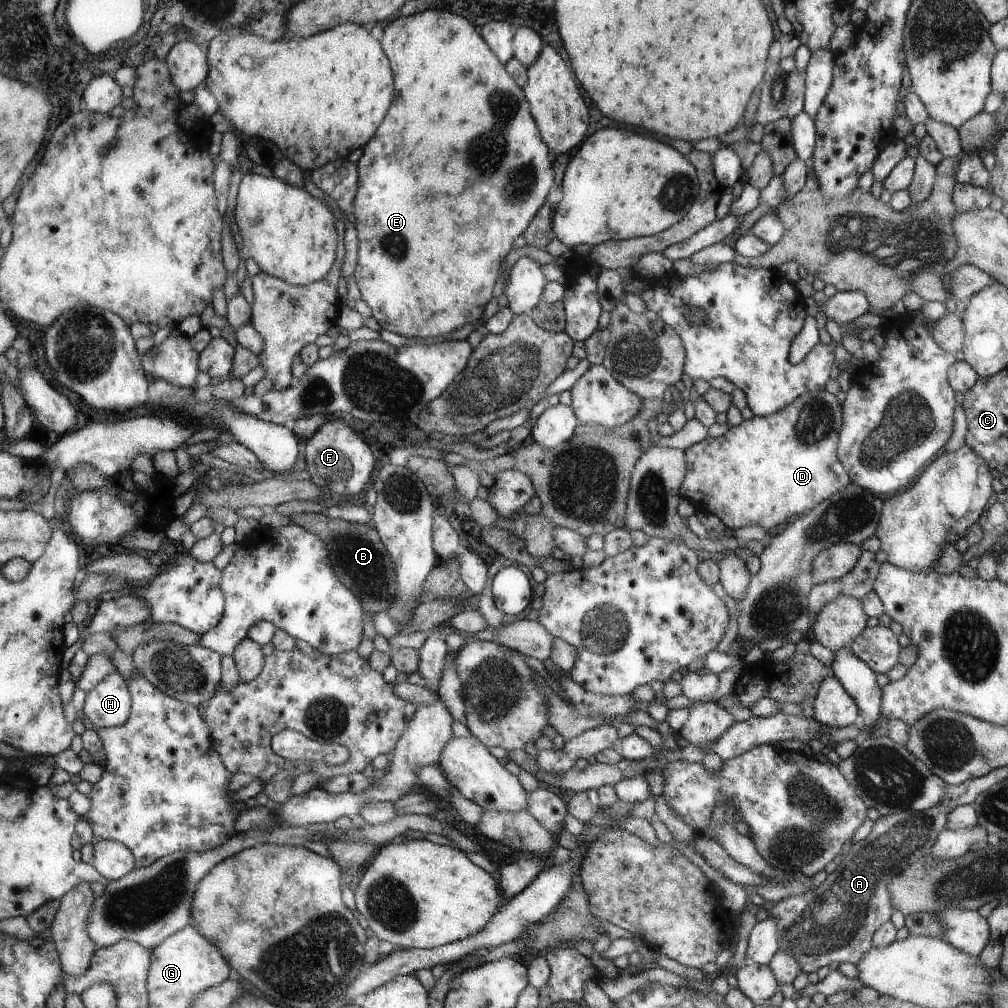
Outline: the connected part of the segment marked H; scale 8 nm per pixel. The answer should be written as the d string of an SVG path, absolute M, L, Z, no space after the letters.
M118 671L110 674L94 690L87 692L83 707L86 720L98 729L122 726L131 716L132 696Z

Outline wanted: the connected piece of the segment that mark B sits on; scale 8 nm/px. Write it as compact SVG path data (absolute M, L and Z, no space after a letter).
M320 513L292 514L291 518L294 525L300 525L304 530L320 536L336 578L340 579L342 586L350 588L358 596L369 615L387 611L392 606L398 586L395 567L379 531L372 524L333 519Z

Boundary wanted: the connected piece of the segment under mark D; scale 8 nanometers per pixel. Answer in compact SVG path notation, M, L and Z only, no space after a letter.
M819 390L808 394L803 394L802 397L796 398L786 408L779 410L774 414L759 417L754 415L751 419L743 420L738 426L730 427L729 430L722 436L713 438L708 435L704 440L693 444L686 449L687 454L687 474L683 478L682 492L684 498L691 501L696 508L707 511L710 514L718 516L724 523L726 528L730 530L738 530L745 526L760 526L768 532L774 524L782 524L784 520L788 520L790 516L798 516L800 512L808 512L814 506L818 506L820 502L830 498L832 494L839 493L850 484L851 477L848 474L847 467L839 459L839 433L843 428L843 404L835 394L827 391Z

